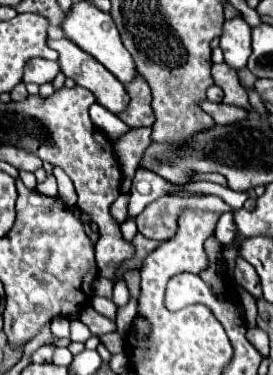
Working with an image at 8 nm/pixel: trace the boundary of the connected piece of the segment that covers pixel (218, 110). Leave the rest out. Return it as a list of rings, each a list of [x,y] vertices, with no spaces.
[[[202,102],[202,110],[206,110],[216,124],[230,124],[230,122],[238,122],[242,118],[248,118],[250,112],[248,110],[242,110],[238,106],[230,106],[230,104],[216,104],[216,102]]]

